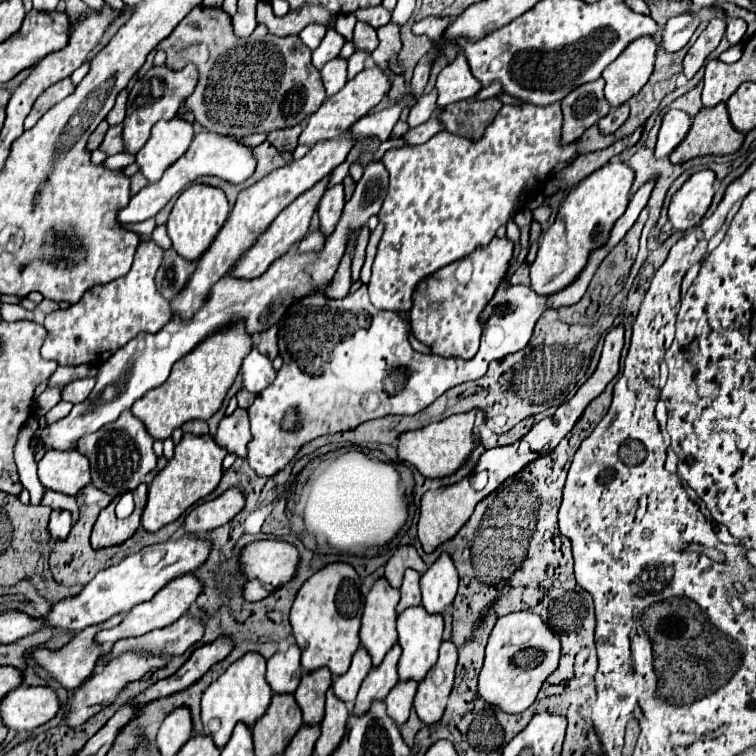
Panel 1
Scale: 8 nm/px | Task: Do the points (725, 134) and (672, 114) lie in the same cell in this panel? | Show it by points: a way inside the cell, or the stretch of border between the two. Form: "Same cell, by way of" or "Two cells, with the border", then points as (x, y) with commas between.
Two cells, with the border (669, 158), (669, 155), (685, 140), (685, 137), (688, 137), (691, 125), (693, 124), (693, 118)

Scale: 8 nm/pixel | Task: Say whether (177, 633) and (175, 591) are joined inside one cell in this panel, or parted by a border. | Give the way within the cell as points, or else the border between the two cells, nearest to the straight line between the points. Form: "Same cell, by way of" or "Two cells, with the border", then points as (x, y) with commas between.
Two cells, with the border (109, 648), (117, 641), (142, 637), (147, 633), (153, 632), (155, 629), (167, 628), (175, 623), (175, 621), (178, 621), (185, 613), (191, 611)

